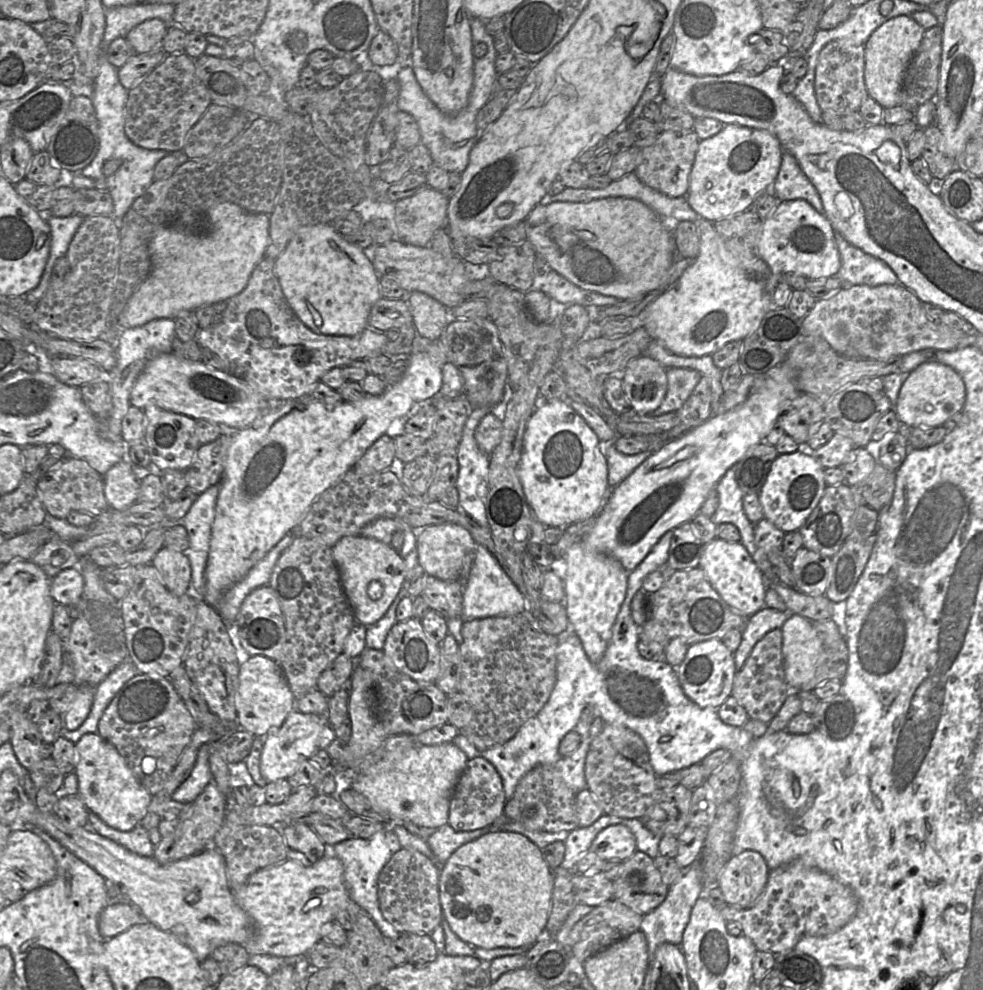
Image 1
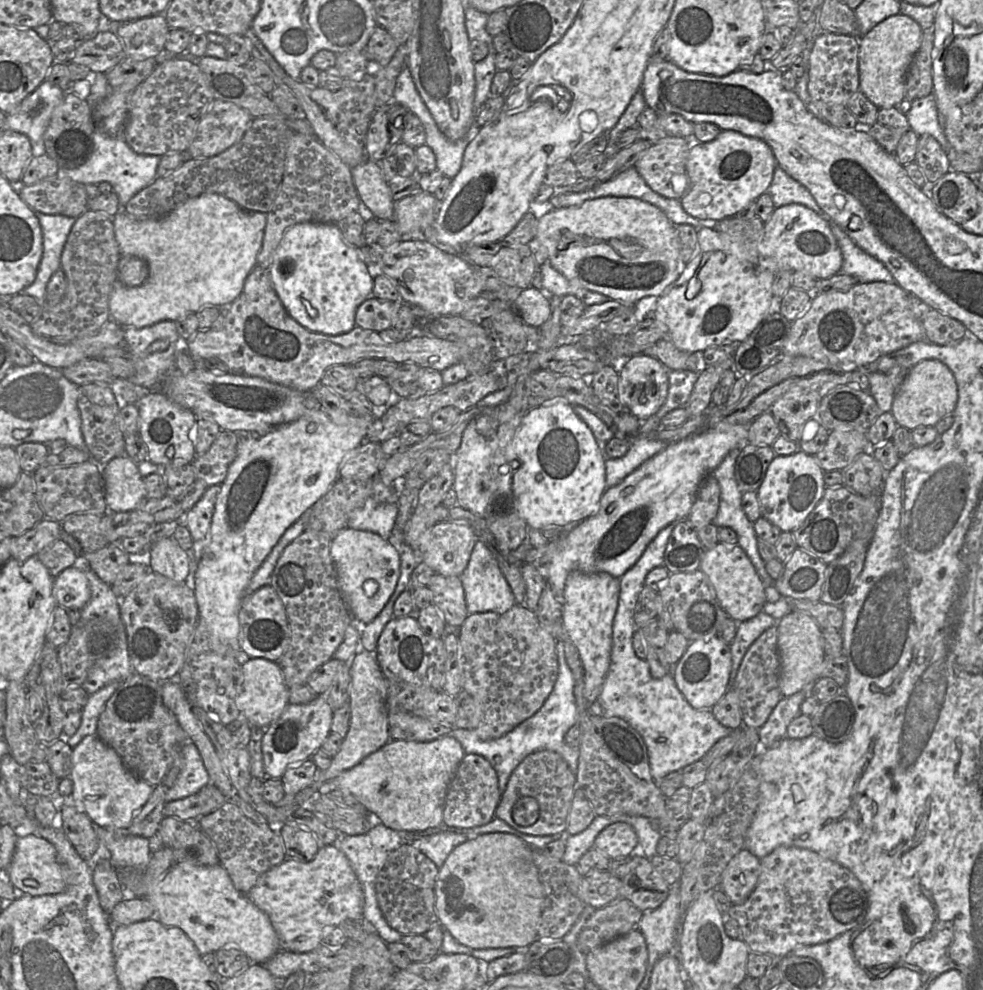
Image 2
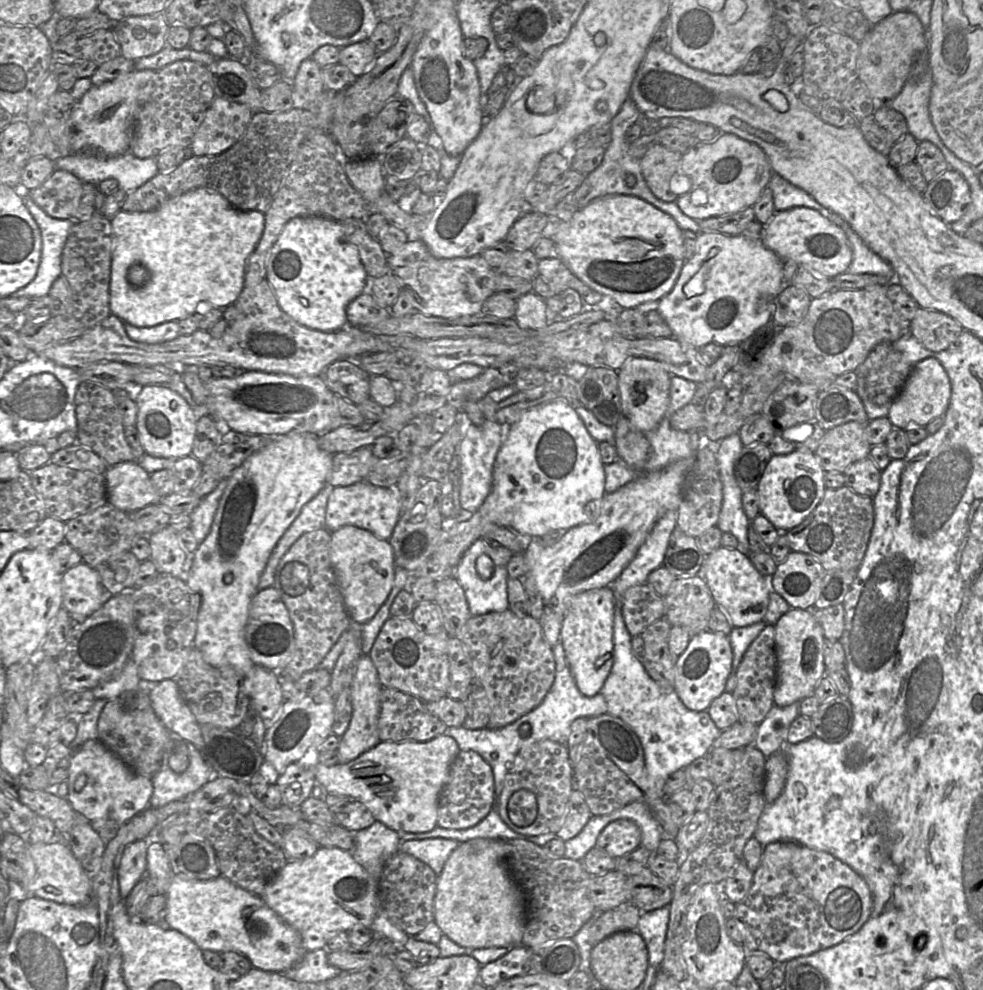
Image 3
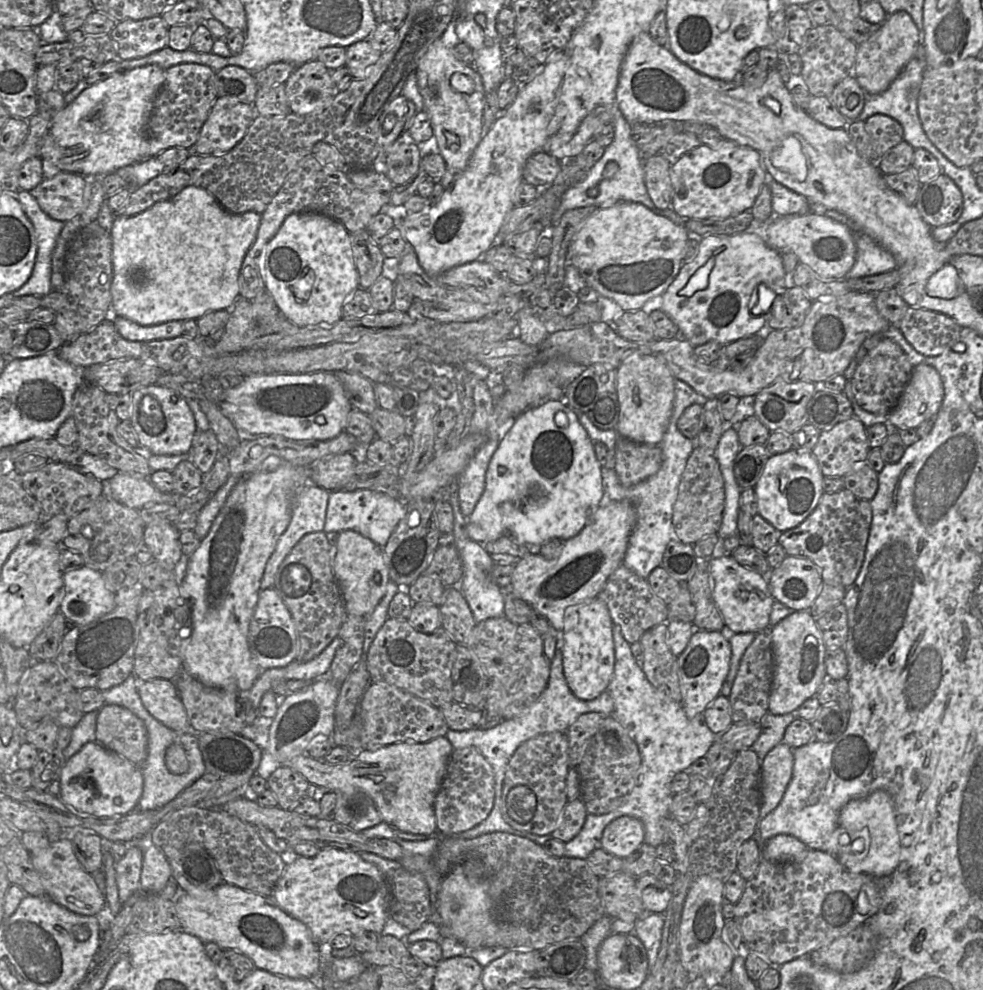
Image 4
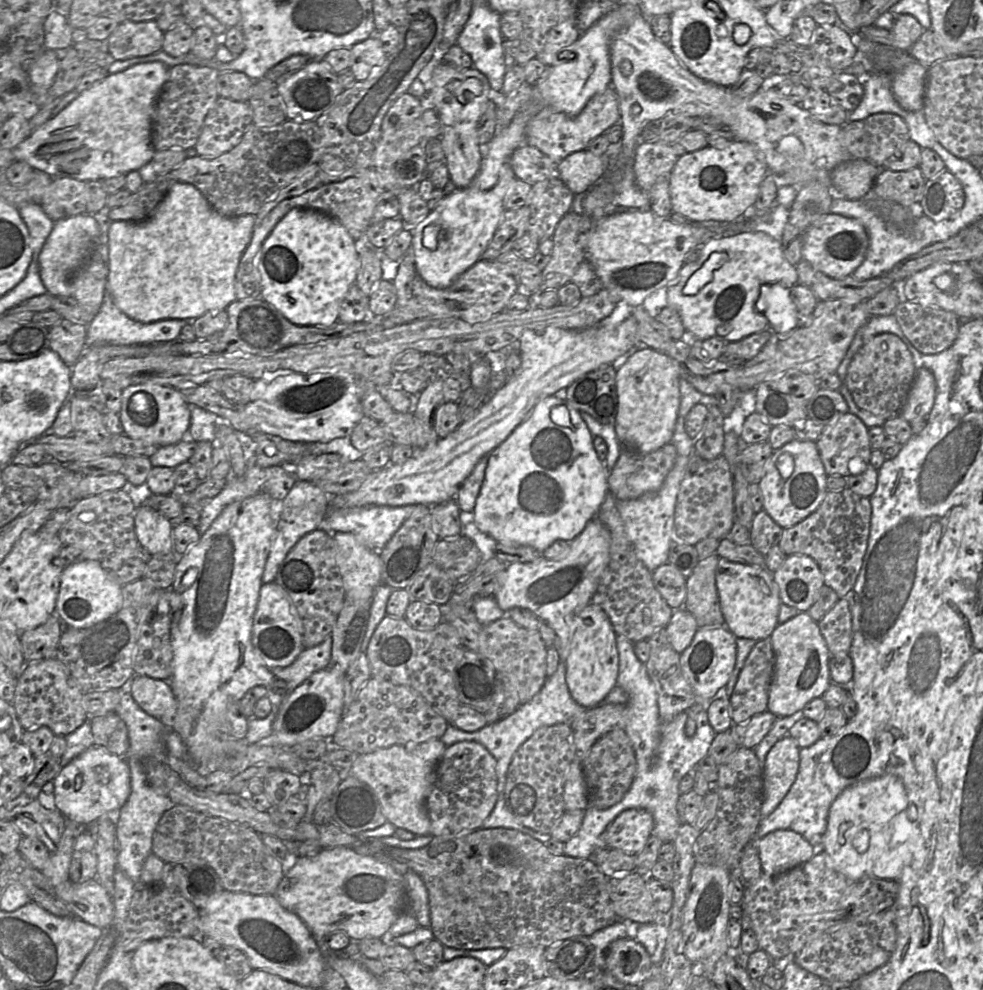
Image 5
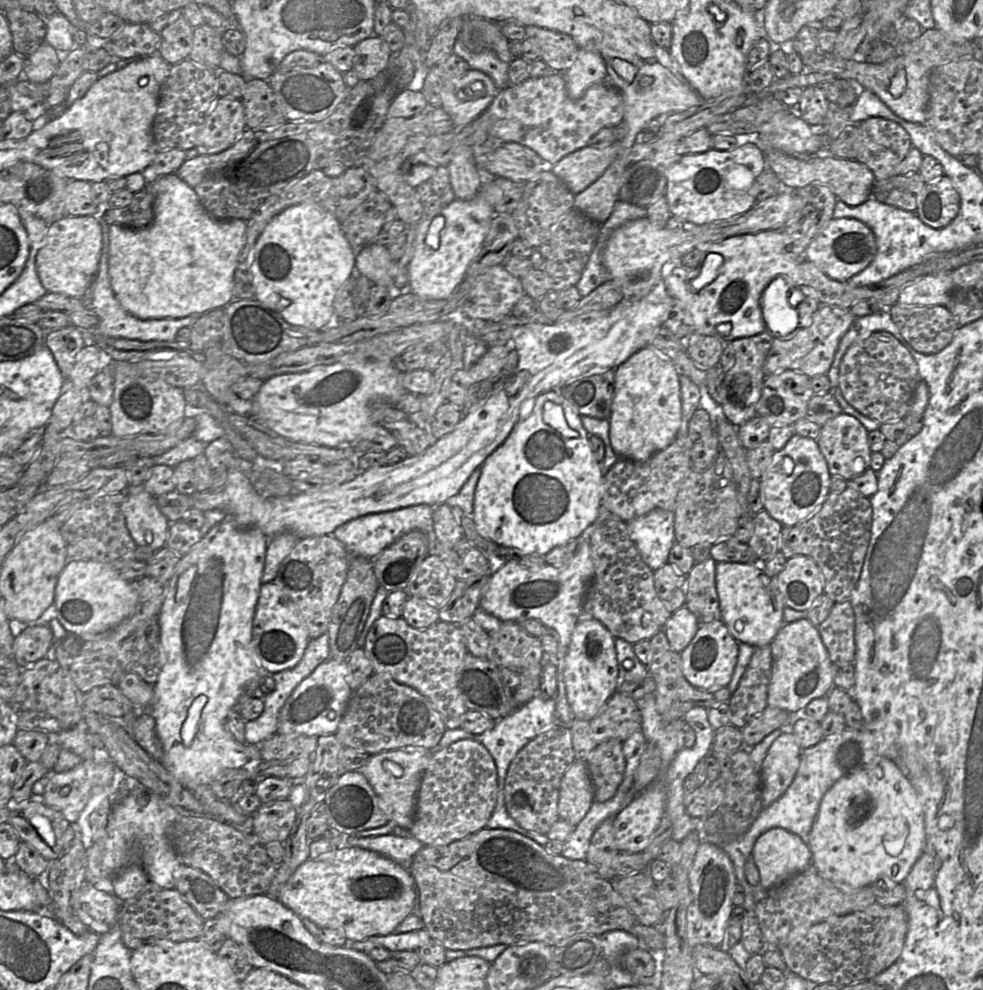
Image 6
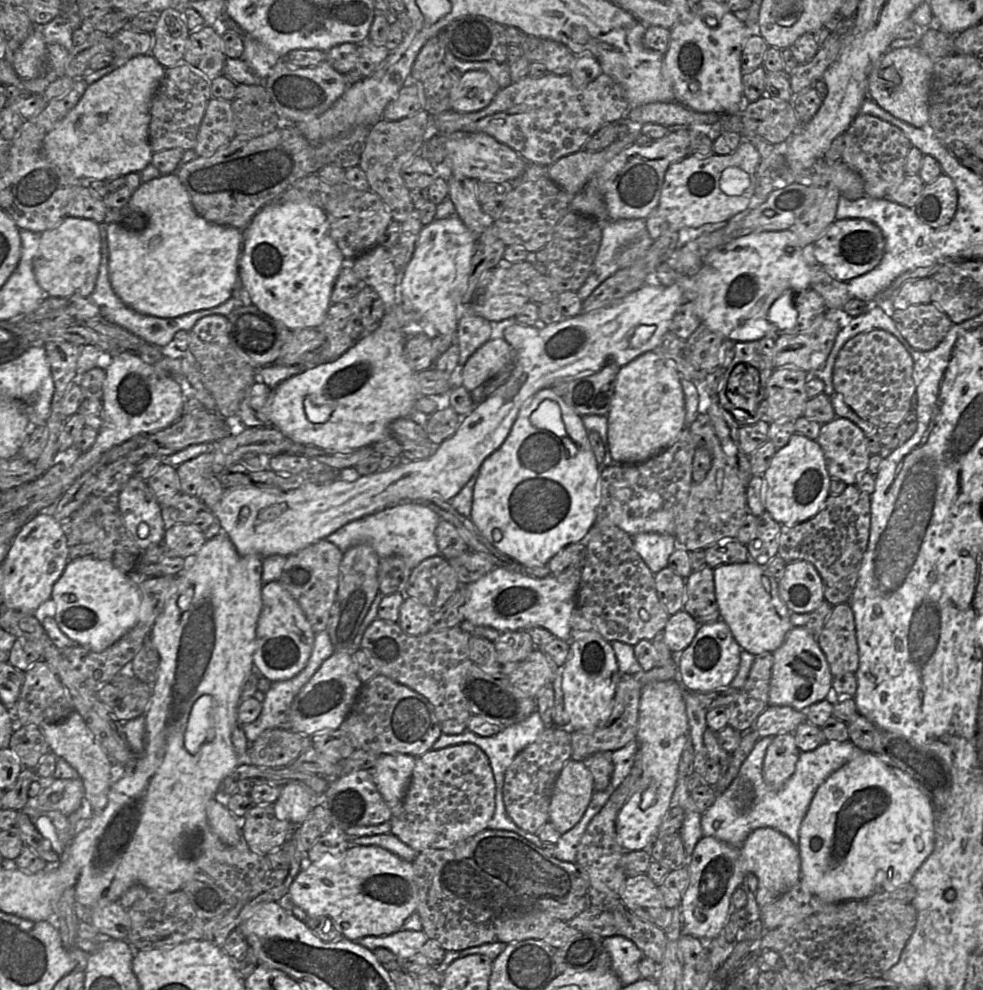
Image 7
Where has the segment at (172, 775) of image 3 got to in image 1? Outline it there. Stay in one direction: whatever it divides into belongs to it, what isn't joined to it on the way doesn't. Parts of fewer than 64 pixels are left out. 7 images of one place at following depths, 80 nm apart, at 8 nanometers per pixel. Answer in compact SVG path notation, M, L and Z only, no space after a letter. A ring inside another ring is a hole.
M210 742L203 744L197 754L195 765L185 781L173 792L171 799L192 803L212 781L209 767Z

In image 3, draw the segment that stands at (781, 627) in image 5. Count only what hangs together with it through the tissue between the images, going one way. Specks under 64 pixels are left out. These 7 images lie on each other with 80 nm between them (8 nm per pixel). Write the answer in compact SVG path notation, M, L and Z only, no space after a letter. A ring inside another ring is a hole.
M791 608L775 627L777 677L774 705L785 707L813 695L819 681L826 675L824 664L824 634L821 625L807 609Z

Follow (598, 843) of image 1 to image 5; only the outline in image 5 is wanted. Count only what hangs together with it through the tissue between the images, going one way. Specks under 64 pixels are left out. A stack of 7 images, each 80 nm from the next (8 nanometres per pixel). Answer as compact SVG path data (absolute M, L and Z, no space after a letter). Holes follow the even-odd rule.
M628 809L608 826L603 842L610 849L637 855L646 845L654 829L654 818L644 809Z

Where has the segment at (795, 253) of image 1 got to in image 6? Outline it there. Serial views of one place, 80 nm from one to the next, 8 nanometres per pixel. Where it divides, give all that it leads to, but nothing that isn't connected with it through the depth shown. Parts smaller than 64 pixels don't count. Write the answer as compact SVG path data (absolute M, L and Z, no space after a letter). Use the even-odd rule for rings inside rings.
M832 218L811 240L804 251L805 259L813 262L826 276L836 281L847 281L864 270L877 251L871 229L854 218Z

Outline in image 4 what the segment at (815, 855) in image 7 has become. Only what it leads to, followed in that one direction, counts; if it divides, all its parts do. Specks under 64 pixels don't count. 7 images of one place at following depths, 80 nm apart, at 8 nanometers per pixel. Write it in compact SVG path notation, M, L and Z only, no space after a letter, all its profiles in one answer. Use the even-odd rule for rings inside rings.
M876 790L863 798L849 801L840 811L838 823L849 834L852 852L836 858L850 872L882 876L892 872L901 860L901 826L897 824L894 799L885 790Z

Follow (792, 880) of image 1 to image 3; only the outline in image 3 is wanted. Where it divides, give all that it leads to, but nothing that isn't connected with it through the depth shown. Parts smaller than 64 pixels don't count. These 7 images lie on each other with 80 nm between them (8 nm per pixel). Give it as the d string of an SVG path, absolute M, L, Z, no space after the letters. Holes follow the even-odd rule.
M775 841L763 847L758 868L746 897L735 904L734 917L743 929L748 953L761 953L776 964L833 947L858 932L873 910L873 898L865 879L831 853L795 841Z

